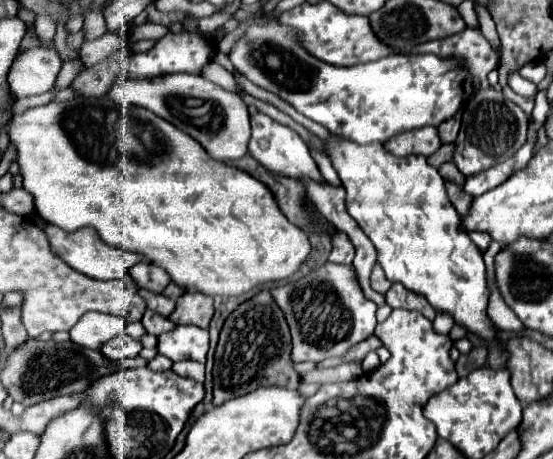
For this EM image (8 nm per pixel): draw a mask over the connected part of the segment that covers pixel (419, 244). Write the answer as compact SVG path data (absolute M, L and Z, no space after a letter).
M331 134L327 140L323 140L323 144L325 144L327 156L329 156L331 162L333 162L333 168L337 170L337 176L339 176L341 184L343 184L345 190L347 190L347 212L357 220L357 224L361 226L361 230L363 230L363 232L367 234L367 238L373 242L373 246L375 246L375 250L377 250L377 262L383 266L385 276L387 276L391 282L401 282L405 288L409 288L409 290L413 290L413 292L425 296L439 312L449 312L449 314L455 318L457 324L463 324L469 332L475 332L475 334L479 334L481 338L489 340L491 344L489 344L489 354L487 354L487 366L489 366L489 368L505 368L503 362L507 360L507 352L501 348L499 342L493 342L493 338L495 338L495 326L493 326L493 324L489 322L489 318L487 318L489 288L487 288L487 280L485 280L483 254L481 254L481 250L469 240L469 236L467 236L465 232L459 230L459 220L461 220L461 218L457 216L457 210L453 208L453 204L451 204L451 200L449 200L447 192L445 192L445 180L439 176L437 168L429 166L425 156L403 156L403 158L401 158L401 156L395 156L395 154L387 152L385 146L383 146L381 142L373 142L373 144L369 144L369 146L361 146L361 144L353 142L353 140L347 140L347 138L341 138L341 136L337 136L337 134Z

